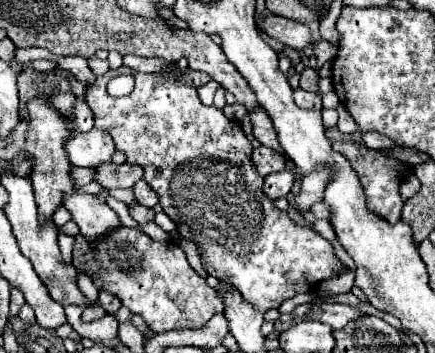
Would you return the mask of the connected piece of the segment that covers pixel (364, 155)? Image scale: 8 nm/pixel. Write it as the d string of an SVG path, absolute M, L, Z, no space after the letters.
M356 131L350 135L350 139L340 139L332 143L332 149L342 153L346 159L350 159L352 167L358 171L360 175L360 183L364 187L366 193L366 201L368 201L368 209L376 215L380 215L382 219L386 219L388 223L398 223L402 217L402 207L404 207L404 199L400 197L398 189L402 183L402 173L398 171L398 165L406 165L400 159L394 157L386 157L382 151L376 149L368 149L366 145L362 145L362 133Z

